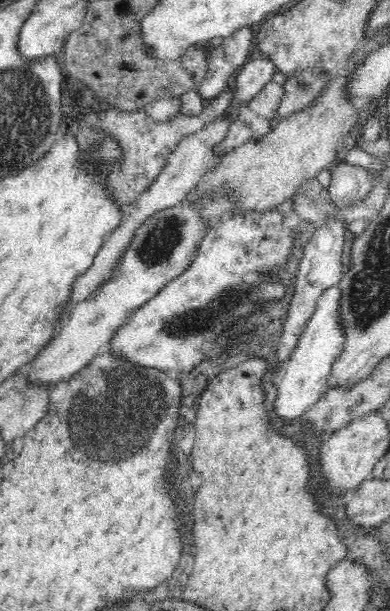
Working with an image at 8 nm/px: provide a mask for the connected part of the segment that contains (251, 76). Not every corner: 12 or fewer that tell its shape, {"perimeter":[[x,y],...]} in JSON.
{"perimeter":[[252,56],[238,68],[235,100],[247,104],[276,68]]}

